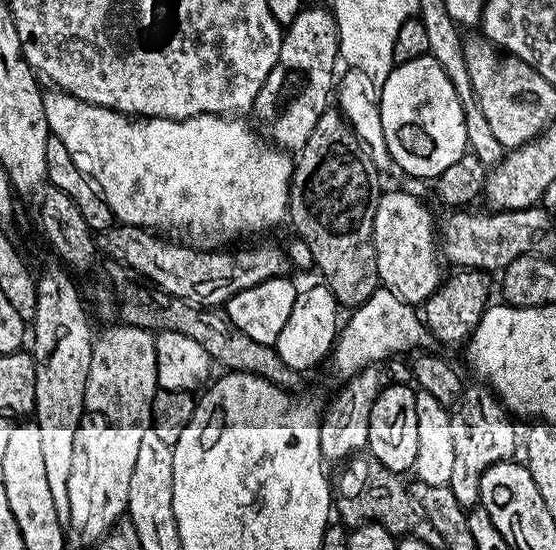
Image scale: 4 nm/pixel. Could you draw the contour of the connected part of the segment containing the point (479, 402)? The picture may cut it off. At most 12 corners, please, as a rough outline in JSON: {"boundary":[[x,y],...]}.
{"boundary":[[486,385],[451,411],[453,497],[479,501],[481,477],[514,460],[512,416]]}

